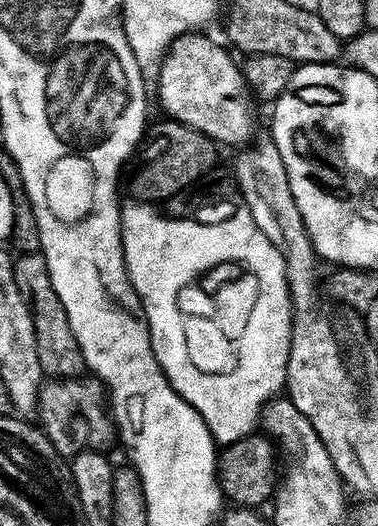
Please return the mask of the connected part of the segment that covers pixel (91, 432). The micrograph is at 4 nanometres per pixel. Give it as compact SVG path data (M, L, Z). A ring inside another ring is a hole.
M93 374L47 379L38 396L36 416L42 419L42 433L62 458L72 458L83 450L106 450L116 440L116 429L108 407L108 389Z

